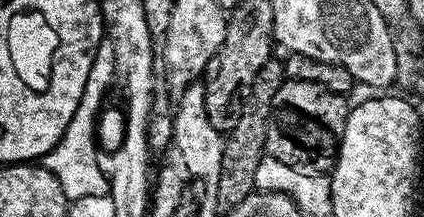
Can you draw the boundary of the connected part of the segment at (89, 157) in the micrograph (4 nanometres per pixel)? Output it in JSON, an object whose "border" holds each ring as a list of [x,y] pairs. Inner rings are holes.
{"border":[[[109,41],[98,47],[96,57],[92,61],[92,69],[88,73],[88,85],[84,85],[84,97],[57,145],[44,157],[44,165],[60,181],[60,189],[64,189],[67,200],[73,201],[80,197],[100,197],[110,194],[110,181],[107,172],[102,171],[98,164],[98,151],[94,148],[94,122],[98,119],[98,110],[106,99],[106,90],[110,82],[115,82],[114,50]]]}

